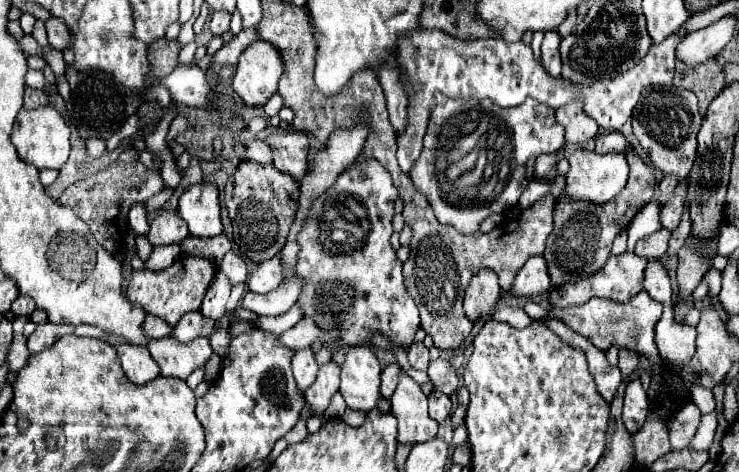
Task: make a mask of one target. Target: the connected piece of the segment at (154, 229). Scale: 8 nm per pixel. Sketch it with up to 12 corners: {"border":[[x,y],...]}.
{"border":[[163,211],[151,221],[153,245],[181,243],[189,235],[177,211]]}

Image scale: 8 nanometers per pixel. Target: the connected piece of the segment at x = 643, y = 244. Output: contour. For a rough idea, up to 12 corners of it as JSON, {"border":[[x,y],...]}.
{"border":[[663,229],[637,241],[635,255],[661,259],[669,231]]}

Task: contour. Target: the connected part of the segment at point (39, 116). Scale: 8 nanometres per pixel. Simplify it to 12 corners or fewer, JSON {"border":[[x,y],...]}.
{"border":[[51,105],[21,109],[11,143],[37,169],[61,169],[69,127]]}

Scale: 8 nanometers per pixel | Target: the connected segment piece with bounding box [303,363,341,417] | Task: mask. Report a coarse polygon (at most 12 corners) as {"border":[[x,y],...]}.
{"border":[[319,367],[303,393],[311,415],[321,417],[339,391],[341,369]]}

